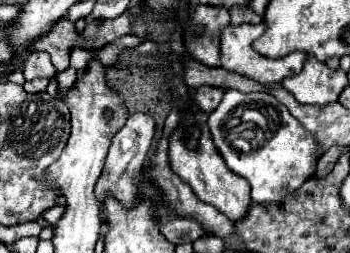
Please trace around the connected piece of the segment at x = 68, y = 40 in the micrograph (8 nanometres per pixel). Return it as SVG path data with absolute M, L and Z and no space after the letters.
M63 17L45 37L41 37L33 43L31 51L47 51L57 69L57 73L51 78L46 89L51 97L59 98L58 83L55 76L68 69L69 49L81 41L83 41L83 31L77 31L75 23L69 21L67 17Z

